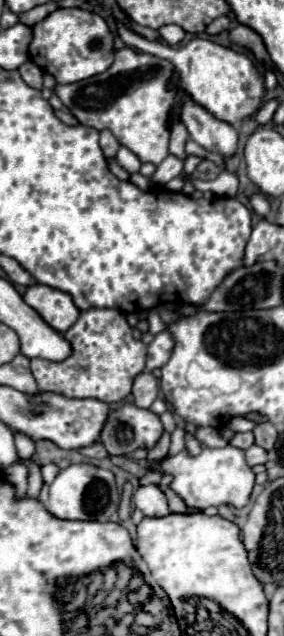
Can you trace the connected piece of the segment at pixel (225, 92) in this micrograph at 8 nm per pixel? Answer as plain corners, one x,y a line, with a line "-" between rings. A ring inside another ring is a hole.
118,23
120,37
126,45
136,47
144,53
152,53
156,57
166,57
168,61
174,63
178,71
178,89
184,91
196,105
204,107
210,115
214,115
220,121
226,121
230,125
236,125
250,115
254,115
262,103
262,93
264,93
264,79
262,75
254,69
252,61
228,47
222,47
210,39
192,39
186,47
168,47
156,41
148,41
134,31
126,29
122,23

